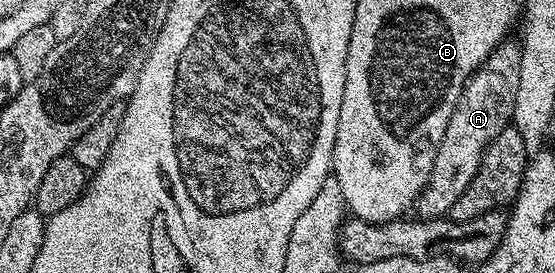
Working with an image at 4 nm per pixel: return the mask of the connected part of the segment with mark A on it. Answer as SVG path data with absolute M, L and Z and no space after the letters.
M502 41L462 85L462 91L448 120L448 128L444 128L442 133L440 148L436 148L432 172L416 203L419 219L445 218L449 215L452 204L456 204L456 200L464 196L464 188L472 184L488 144L492 144L492 140L496 140L496 136L500 136L500 132L511 125L520 81L522 48L517 41L510 41Z

